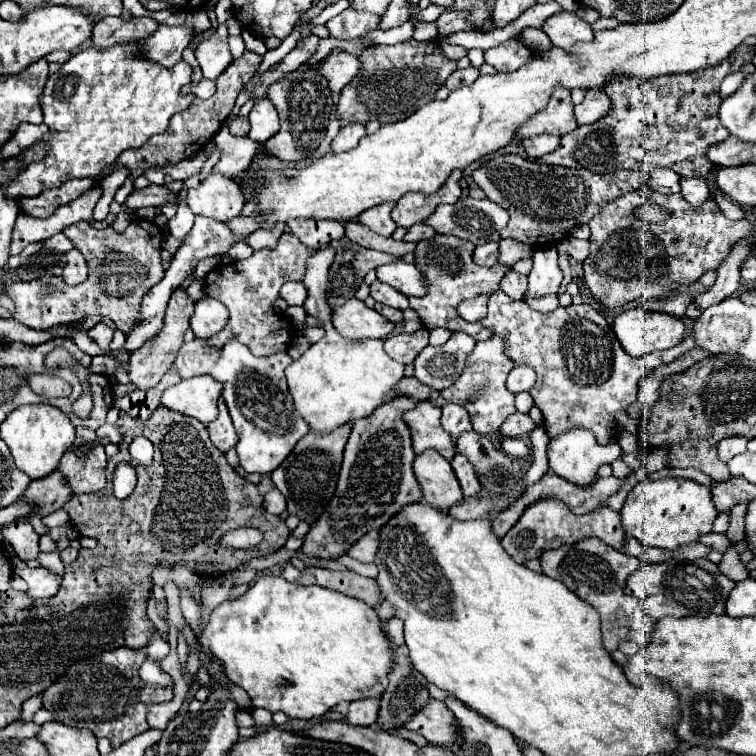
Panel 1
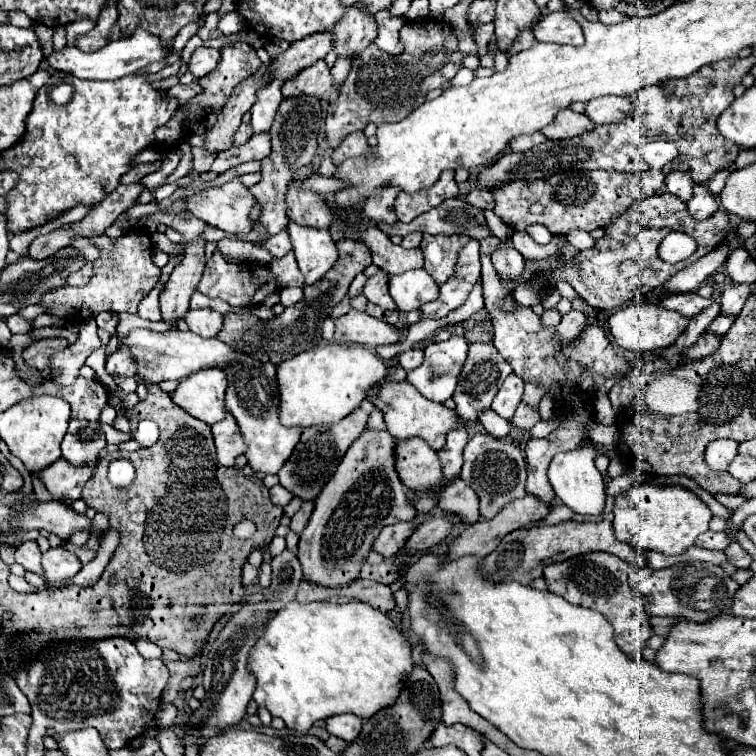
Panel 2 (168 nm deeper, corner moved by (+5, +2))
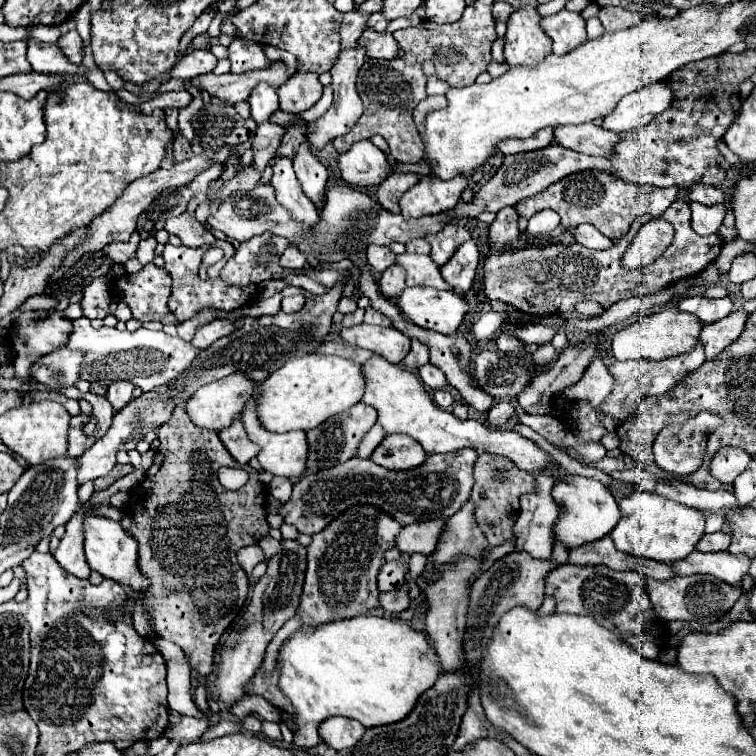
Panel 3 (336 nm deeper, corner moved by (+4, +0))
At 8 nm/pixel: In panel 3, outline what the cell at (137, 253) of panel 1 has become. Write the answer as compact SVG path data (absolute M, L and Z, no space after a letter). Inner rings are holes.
M147 264L141 272L127 274L119 282L115 282L113 290L119 298L123 298L129 304L133 318L141 322L159 320L161 324L179 326L179 320L167 308L171 280L165 268Z

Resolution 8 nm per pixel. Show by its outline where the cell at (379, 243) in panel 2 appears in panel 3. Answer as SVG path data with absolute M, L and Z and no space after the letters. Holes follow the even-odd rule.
M405 252L397 256L397 264L407 270L407 286L433 286L437 290L451 290L451 286L443 280L437 264L433 264L431 256Z

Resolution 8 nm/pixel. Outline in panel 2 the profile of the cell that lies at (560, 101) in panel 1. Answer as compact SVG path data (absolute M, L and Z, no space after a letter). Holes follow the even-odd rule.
M566 108L566 110L560 110L554 122L544 126L540 132L548 136L550 140L562 140L562 138L574 138L576 134L582 134L584 130L592 130L592 126L594 124L584 114L578 114Z

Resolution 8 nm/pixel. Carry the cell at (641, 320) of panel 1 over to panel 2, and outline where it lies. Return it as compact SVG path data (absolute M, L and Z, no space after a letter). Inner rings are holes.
M628 304L624 308L618 308L610 316L608 324L610 324L610 334L618 346L636 350L636 352L654 352L654 350L664 350L672 346L676 338L684 332L688 318L654 304Z

